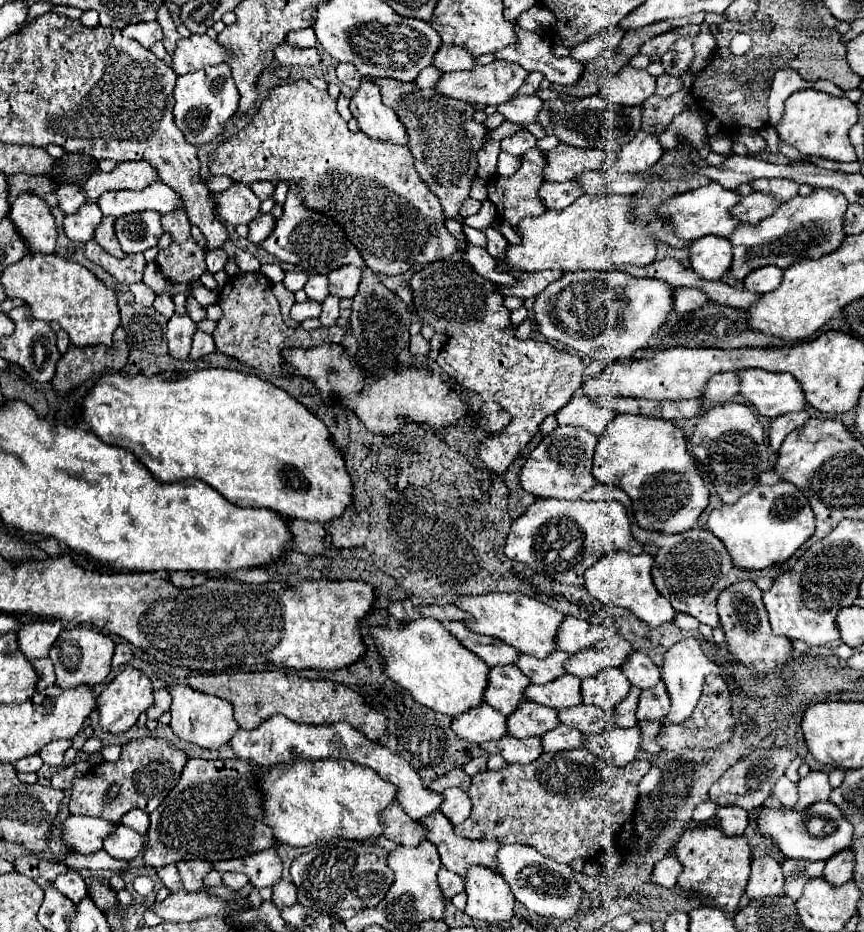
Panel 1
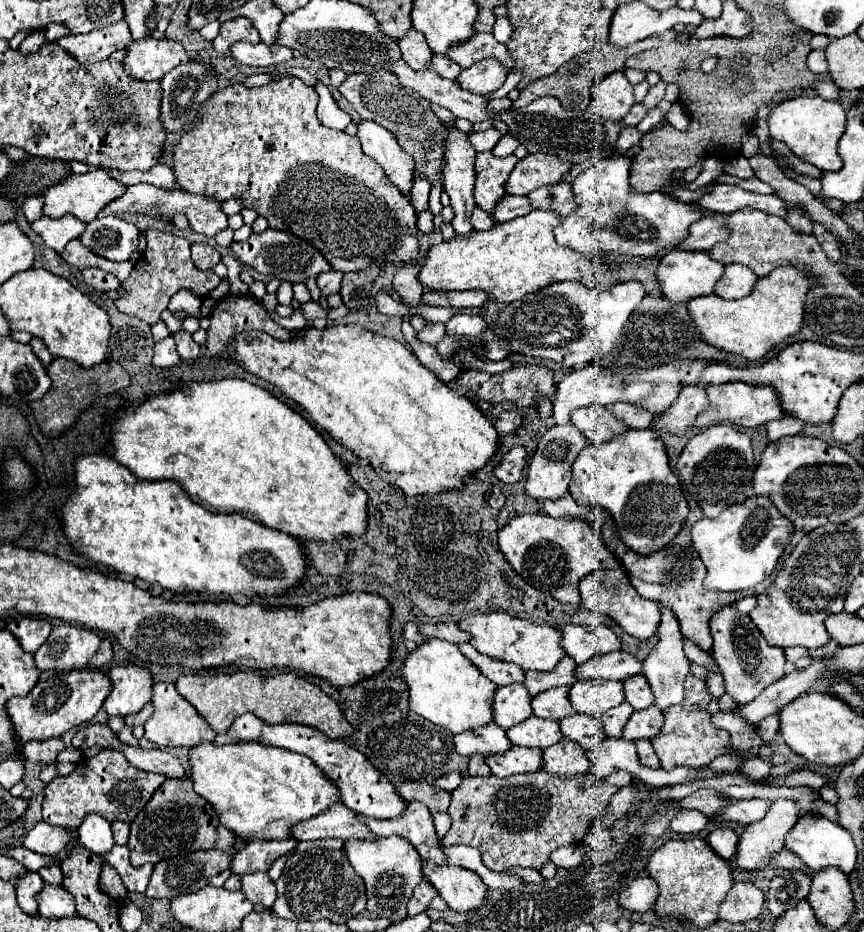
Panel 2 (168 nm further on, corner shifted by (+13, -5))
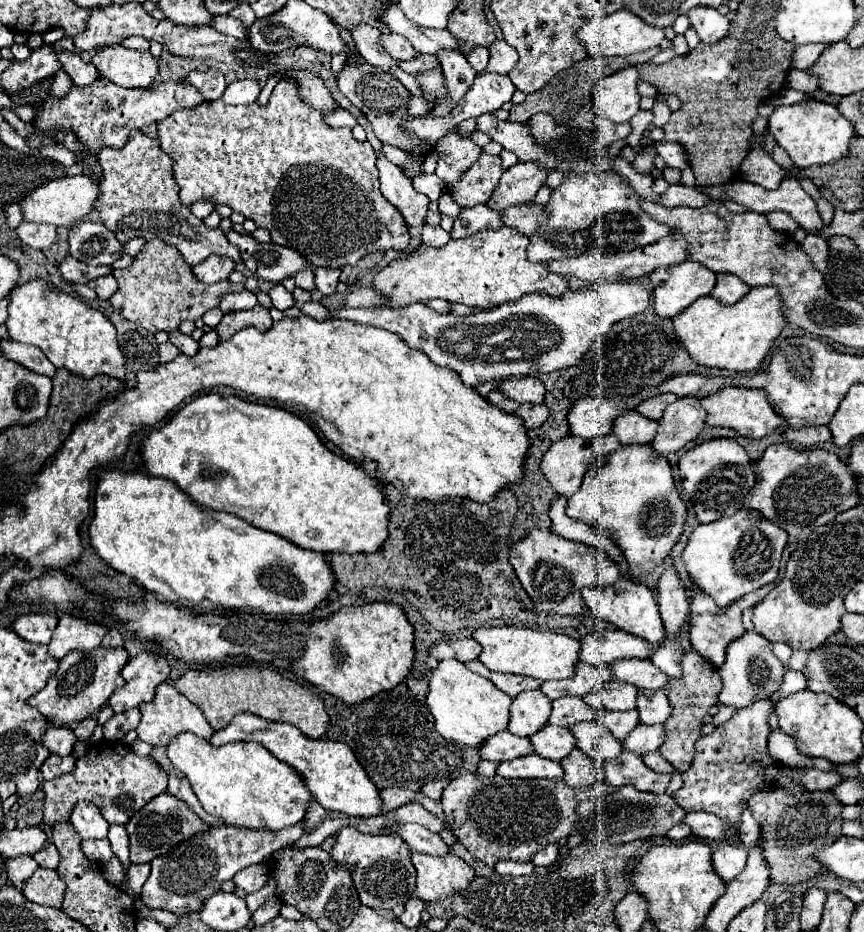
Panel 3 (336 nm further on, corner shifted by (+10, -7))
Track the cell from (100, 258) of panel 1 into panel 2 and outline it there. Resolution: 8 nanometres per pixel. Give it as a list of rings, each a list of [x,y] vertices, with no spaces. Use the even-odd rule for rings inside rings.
[[[88,268],[82,272],[82,278],[88,286],[92,286],[94,290],[100,290],[100,292],[108,292],[108,290],[116,290],[120,286],[120,280],[108,272],[102,272],[102,270],[96,270],[96,268]]]

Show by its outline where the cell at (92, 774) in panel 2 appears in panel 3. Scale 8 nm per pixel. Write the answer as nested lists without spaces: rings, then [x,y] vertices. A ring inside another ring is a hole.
[[[101,740],[77,760],[77,766],[71,774],[63,774],[43,784],[43,824],[51,828],[55,824],[69,822],[75,804],[81,800],[93,802],[109,824],[127,824],[135,812],[139,812],[151,798],[163,794],[165,788],[167,776],[151,756],[139,758],[123,742]]]

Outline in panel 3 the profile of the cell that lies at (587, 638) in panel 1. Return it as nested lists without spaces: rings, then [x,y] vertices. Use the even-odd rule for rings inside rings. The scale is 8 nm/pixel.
[[[621,630],[591,632],[581,638],[581,662],[603,666],[621,658],[649,658],[649,650],[641,638],[635,638],[633,634]]]

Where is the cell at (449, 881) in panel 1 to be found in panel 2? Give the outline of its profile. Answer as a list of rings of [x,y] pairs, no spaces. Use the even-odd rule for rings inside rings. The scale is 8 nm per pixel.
[[[422,880],[420,886],[416,886],[410,902],[408,902],[408,916],[416,916],[420,912],[424,912],[430,904],[430,900],[436,896],[436,890],[434,886],[430,886],[430,882]]]

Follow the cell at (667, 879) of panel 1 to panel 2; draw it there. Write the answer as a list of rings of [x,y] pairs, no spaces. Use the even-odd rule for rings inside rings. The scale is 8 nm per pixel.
[[[638,876],[634,882],[630,882],[628,888],[624,888],[618,896],[618,904],[624,910],[630,912],[646,912],[654,908],[658,896],[658,884],[650,876]]]

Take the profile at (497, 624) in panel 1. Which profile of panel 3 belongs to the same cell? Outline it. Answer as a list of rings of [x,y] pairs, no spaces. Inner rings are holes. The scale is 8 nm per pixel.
[[[491,626],[475,630],[473,638],[483,648],[479,660],[495,672],[523,674],[539,680],[561,680],[573,674],[573,666],[579,660],[579,640],[569,638],[565,634],[541,632],[523,626]]]

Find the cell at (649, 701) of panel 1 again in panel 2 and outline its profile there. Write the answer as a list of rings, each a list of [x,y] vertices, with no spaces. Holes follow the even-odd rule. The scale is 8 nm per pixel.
[[[650,706],[646,710],[638,710],[630,716],[626,728],[624,728],[624,738],[626,740],[652,740],[658,736],[660,728],[662,728],[662,712],[656,706]]]

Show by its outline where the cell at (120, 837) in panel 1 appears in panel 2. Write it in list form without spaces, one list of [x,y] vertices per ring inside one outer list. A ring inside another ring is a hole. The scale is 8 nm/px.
[[[92,812],[84,818],[84,822],[78,826],[78,840],[82,846],[86,846],[94,854],[106,854],[114,846],[110,822],[102,818],[100,814]]]

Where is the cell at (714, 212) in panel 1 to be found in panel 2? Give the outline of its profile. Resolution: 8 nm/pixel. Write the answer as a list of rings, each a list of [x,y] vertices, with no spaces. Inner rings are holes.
[[[626,154],[598,160],[572,182],[576,210],[562,218],[556,226],[556,242],[576,250],[580,256],[624,254],[624,256],[654,256],[664,254],[676,242],[688,236],[692,222],[702,218],[702,212],[692,210],[696,204],[682,204],[670,194],[634,192],[630,188],[630,158]]]

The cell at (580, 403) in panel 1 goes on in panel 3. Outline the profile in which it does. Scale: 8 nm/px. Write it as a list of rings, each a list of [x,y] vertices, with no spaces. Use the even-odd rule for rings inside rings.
[[[627,410],[613,420],[611,434],[617,436],[621,444],[647,444],[653,442],[655,430],[657,430],[657,422],[651,422],[639,416],[637,412]]]

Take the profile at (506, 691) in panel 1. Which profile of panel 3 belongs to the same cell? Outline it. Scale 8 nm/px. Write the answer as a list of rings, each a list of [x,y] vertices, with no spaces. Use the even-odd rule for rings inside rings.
[[[527,690],[513,698],[511,702],[511,718],[507,730],[515,736],[533,736],[535,730],[547,724],[551,714],[551,702],[539,690]]]

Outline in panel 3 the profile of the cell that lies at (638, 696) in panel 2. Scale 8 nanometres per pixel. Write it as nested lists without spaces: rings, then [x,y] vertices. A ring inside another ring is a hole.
[[[649,688],[639,690],[637,712],[643,724],[663,724],[671,714],[671,706],[667,702],[665,690],[655,690],[655,692],[651,692]]]

